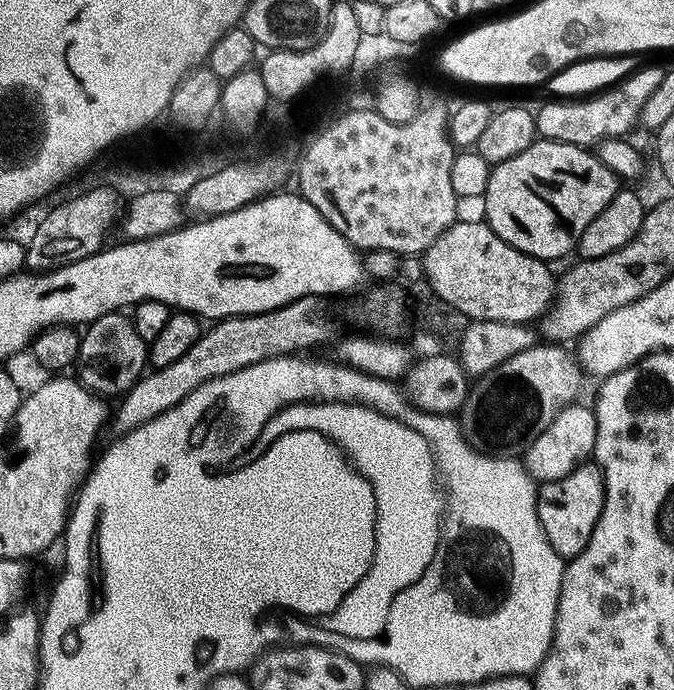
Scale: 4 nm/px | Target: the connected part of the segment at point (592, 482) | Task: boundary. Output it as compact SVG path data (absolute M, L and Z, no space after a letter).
M595 463L579 464L566 478L545 480L536 494L538 522L551 546L559 556L571 558L578 555L596 529L598 518L604 509L604 473Z

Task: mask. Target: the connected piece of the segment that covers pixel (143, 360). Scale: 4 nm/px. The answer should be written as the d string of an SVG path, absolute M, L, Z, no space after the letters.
M120 310L107 312L87 325L80 337L78 379L93 392L108 398L129 392L140 381L140 377L145 375L149 363L149 345L138 334L135 319L131 315L124 315L128 314Z

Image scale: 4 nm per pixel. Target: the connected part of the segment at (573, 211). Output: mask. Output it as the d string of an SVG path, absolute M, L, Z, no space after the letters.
M537 138L530 146L526 146L526 150L522 150L522 154L514 154L514 158L506 158L506 162L493 167L490 182L486 186L482 197L482 203L484 203L483 219L492 227L494 234L498 234L498 238L502 238L502 242L506 242L510 246L514 246L539 260L553 262L552 260L564 257L567 252L575 253L577 251L582 238L582 230L586 230L586 226L590 226L590 222L594 222L594 218L598 218L598 214L602 214L602 210L606 210L606 206L610 206L610 202L616 197L617 192L621 191L621 188L622 184L617 175L599 160L595 151L570 142Z

